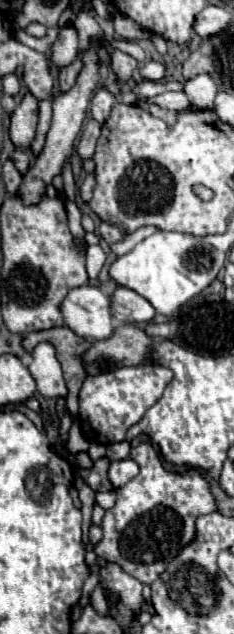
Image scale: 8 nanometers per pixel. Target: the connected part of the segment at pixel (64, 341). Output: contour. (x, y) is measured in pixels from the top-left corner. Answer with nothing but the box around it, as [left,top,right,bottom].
[23,326,91,414]

